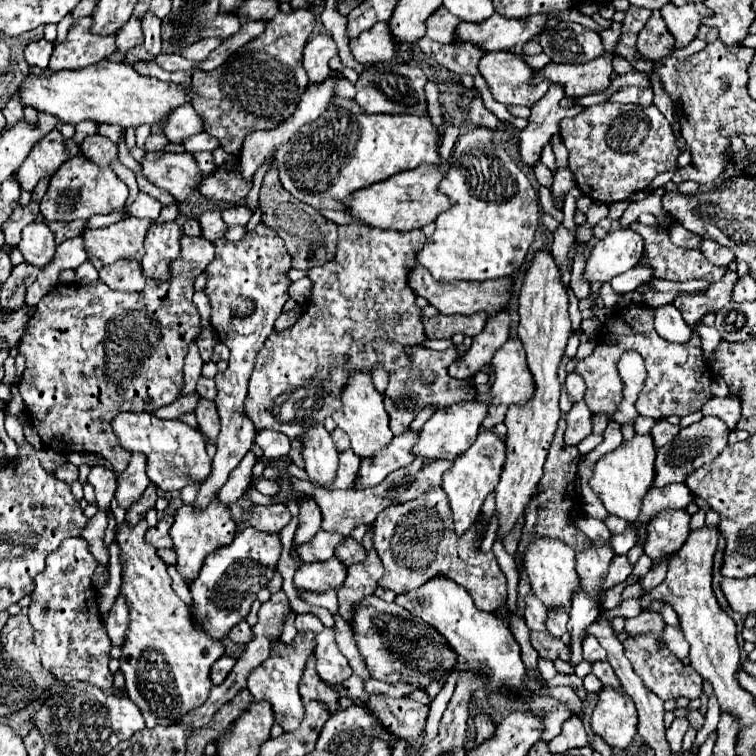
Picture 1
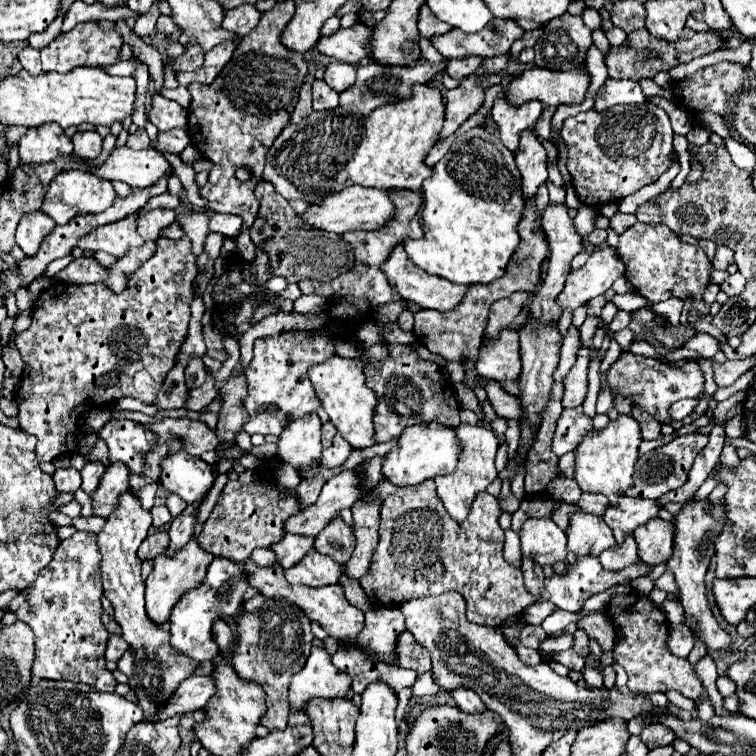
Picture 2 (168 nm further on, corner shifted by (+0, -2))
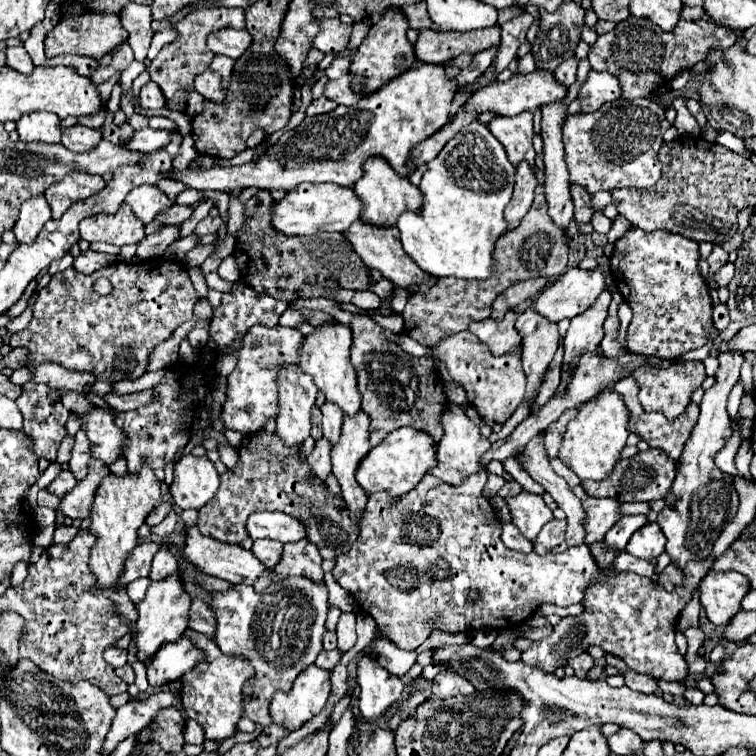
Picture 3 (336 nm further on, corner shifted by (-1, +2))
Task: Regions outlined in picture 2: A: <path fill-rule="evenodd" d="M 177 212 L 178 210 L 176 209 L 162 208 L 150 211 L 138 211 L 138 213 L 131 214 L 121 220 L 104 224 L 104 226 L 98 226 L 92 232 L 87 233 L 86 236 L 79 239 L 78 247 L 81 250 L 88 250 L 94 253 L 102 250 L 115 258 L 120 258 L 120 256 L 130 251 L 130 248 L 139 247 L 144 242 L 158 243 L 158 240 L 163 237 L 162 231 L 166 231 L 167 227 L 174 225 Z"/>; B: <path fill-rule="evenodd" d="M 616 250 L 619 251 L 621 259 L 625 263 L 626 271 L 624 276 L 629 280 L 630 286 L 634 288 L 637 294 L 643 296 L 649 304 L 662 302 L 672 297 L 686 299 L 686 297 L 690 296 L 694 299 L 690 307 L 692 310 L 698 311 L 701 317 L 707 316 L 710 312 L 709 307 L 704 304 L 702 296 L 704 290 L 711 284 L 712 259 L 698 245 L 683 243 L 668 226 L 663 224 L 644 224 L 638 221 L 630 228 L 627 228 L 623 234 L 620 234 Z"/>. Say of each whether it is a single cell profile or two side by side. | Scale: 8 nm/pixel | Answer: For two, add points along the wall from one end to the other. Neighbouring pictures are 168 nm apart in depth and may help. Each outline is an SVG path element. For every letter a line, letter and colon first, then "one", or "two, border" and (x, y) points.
A: two, border (138, 213), (136, 231), (144, 241)
B: one

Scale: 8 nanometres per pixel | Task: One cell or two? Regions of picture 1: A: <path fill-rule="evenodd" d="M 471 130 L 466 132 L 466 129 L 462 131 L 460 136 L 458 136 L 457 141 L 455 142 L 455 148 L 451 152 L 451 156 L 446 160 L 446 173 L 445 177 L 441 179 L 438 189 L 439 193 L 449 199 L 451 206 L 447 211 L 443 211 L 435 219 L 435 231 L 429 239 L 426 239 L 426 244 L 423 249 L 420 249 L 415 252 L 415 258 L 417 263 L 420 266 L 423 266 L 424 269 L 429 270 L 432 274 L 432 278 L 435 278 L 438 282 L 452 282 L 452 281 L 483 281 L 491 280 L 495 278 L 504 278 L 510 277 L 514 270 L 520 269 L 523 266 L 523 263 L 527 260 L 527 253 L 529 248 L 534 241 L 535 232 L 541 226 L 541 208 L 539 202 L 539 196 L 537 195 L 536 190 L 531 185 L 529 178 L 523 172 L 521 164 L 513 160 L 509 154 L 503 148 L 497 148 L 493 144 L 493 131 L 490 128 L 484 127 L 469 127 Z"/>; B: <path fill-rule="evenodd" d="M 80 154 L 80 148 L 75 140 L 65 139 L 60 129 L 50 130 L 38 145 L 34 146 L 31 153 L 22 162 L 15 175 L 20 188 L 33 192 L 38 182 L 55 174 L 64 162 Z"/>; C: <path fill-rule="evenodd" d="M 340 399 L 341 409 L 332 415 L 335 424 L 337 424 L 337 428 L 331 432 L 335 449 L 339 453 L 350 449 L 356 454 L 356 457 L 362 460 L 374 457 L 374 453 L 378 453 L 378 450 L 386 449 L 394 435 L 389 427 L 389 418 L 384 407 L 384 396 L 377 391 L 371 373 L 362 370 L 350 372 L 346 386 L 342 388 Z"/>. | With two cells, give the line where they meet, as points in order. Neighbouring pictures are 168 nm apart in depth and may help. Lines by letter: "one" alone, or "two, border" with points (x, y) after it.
A: one
B: one
C: two, border (337, 427), (346, 435), (350, 448)

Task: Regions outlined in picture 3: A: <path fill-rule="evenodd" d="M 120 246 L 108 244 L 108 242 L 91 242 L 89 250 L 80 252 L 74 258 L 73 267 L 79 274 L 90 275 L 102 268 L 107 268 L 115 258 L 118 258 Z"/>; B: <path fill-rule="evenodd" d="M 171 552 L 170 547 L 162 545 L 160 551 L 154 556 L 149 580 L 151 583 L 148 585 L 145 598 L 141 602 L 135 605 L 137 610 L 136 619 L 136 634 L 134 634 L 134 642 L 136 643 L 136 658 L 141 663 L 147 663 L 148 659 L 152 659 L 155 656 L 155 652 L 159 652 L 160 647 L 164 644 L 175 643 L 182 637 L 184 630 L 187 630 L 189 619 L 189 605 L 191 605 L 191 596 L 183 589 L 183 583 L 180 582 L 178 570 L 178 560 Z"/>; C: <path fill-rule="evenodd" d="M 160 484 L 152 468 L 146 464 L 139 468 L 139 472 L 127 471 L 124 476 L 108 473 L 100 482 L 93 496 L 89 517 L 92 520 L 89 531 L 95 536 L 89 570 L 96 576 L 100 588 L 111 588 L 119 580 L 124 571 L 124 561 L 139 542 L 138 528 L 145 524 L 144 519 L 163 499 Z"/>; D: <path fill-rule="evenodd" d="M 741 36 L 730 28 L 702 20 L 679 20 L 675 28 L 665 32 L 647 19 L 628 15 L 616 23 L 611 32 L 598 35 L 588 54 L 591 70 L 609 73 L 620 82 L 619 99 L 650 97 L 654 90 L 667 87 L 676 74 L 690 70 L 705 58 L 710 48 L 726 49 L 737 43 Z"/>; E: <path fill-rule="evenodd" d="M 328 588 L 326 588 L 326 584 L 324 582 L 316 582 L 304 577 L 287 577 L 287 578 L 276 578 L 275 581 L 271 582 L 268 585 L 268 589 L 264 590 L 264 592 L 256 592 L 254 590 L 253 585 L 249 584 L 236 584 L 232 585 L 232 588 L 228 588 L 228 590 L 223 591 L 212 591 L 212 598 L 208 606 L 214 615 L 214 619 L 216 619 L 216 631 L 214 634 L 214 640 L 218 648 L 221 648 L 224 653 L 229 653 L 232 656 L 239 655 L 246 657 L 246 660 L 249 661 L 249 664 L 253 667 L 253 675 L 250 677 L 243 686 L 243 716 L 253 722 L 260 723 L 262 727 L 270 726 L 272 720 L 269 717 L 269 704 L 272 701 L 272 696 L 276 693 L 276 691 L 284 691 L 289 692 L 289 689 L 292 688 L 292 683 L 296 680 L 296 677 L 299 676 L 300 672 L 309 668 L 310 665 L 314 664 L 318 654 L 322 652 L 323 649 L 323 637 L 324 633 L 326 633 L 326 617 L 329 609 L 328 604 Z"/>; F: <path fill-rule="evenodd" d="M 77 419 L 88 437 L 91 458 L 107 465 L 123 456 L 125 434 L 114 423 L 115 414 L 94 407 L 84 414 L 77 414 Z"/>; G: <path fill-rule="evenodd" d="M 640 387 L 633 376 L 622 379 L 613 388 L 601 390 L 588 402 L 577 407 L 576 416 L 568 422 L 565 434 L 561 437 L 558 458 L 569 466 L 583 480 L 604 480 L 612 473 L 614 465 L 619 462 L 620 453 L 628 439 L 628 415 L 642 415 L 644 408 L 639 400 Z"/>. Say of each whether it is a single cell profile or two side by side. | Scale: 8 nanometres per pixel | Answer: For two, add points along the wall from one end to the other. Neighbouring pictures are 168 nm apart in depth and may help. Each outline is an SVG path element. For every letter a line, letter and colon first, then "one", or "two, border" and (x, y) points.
A: two, border (89, 249), (110, 253), (114, 258)
B: two, border (178, 570), (166, 578), (151, 582)
C: one
D: one
E: one
F: one
G: two, border (613, 388), (621, 400), (629, 412)

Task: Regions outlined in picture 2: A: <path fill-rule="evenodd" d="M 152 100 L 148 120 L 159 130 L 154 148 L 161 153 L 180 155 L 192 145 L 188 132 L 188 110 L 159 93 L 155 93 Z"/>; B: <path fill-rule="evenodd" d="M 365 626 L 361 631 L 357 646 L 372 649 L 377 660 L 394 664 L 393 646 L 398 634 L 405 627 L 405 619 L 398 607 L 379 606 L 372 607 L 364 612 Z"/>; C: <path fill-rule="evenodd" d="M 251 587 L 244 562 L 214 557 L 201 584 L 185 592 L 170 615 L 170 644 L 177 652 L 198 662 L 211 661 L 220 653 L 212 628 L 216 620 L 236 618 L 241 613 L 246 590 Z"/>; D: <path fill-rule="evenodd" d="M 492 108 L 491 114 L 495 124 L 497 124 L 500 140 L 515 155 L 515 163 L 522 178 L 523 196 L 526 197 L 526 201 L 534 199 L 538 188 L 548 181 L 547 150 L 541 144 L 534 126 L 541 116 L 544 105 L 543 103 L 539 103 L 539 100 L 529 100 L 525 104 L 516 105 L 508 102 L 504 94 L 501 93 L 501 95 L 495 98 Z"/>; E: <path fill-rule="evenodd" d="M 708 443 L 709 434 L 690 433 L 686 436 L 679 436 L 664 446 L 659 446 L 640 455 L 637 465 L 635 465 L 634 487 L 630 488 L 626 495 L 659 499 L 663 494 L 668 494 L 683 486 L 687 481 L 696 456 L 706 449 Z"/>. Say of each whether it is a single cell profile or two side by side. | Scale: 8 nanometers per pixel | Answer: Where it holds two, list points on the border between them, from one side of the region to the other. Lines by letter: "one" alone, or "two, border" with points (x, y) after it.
A: two, border (187, 129), (176, 127), (166, 131), (159, 131)
B: one
C: one
D: two, border (533, 126), (527, 127), (520, 134), (515, 153)
E: one

